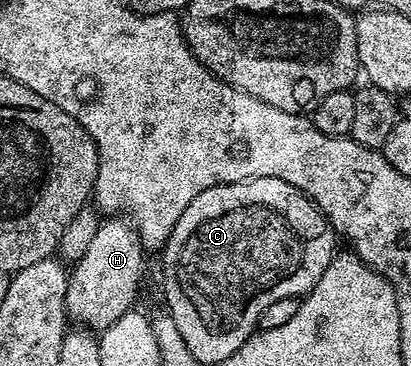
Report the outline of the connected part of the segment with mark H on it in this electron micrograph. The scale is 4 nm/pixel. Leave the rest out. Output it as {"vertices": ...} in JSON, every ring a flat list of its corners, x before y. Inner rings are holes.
{"vertices":[[106,220,99,225,84,256,73,263,69,271,66,312,75,323,95,332,107,330,120,316,131,313,138,281,142,278,142,243,131,223,126,220]]}

